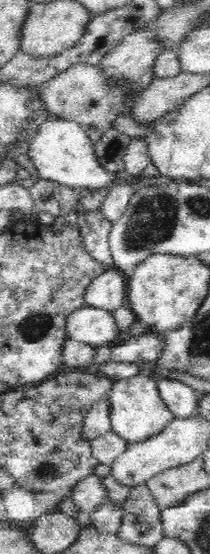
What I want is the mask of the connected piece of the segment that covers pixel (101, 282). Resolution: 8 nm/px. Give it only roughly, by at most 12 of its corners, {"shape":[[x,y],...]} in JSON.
{"shape":[[110,268],[92,282],[87,305],[128,305],[129,279]]}

